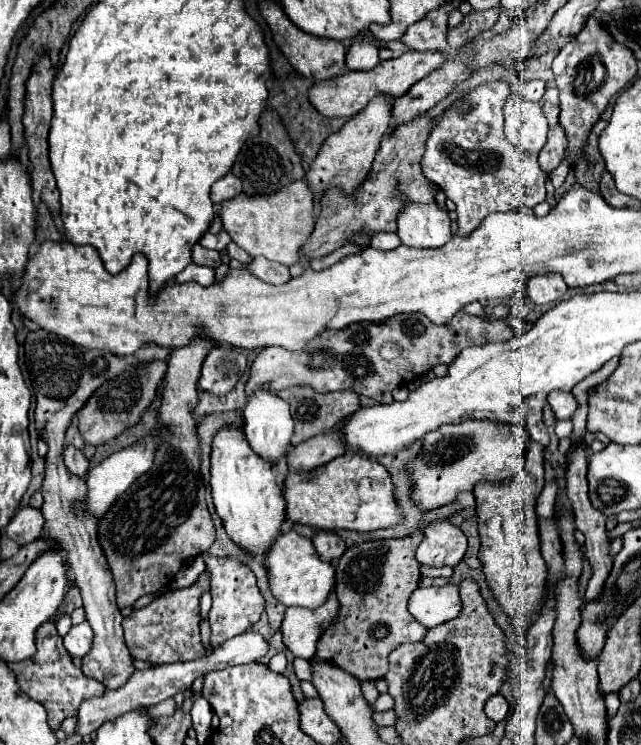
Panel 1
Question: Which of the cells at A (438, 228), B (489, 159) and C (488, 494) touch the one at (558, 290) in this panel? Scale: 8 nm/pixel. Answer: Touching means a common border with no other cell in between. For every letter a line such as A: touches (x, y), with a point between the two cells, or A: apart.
A: apart
B: apart
C: apart

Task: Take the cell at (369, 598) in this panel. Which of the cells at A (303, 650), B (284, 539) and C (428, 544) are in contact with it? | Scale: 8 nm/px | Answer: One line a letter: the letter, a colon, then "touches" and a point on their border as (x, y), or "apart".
A: touches (330, 622)
B: touches (334, 574)
C: touches (416, 548)

